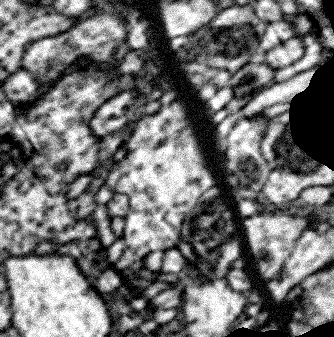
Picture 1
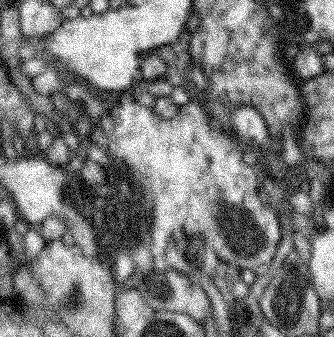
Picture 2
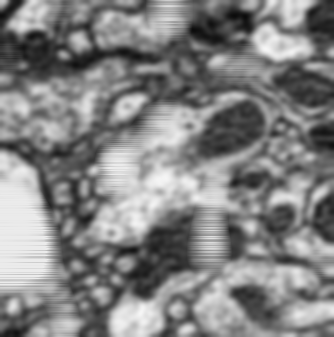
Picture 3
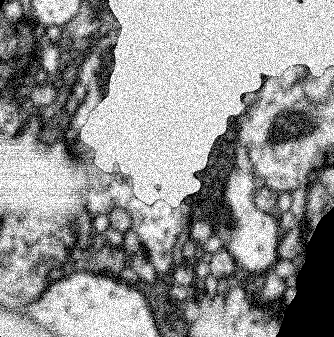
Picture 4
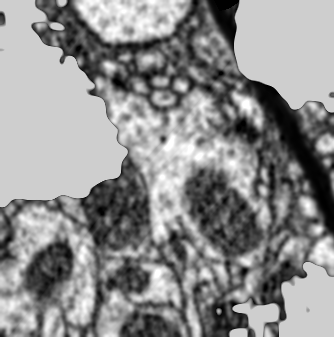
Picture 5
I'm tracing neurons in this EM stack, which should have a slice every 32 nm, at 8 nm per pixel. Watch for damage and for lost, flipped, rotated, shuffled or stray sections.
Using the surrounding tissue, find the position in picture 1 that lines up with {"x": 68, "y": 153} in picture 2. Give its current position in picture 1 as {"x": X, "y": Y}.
{"x": 166, "y": 289}

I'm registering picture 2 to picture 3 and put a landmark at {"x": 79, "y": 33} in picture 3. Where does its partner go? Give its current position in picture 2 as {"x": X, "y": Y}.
{"x": 314, "y": 64}

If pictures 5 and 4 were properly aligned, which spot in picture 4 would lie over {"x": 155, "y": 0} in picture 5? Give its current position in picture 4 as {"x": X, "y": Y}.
{"x": 76, "y": 310}

